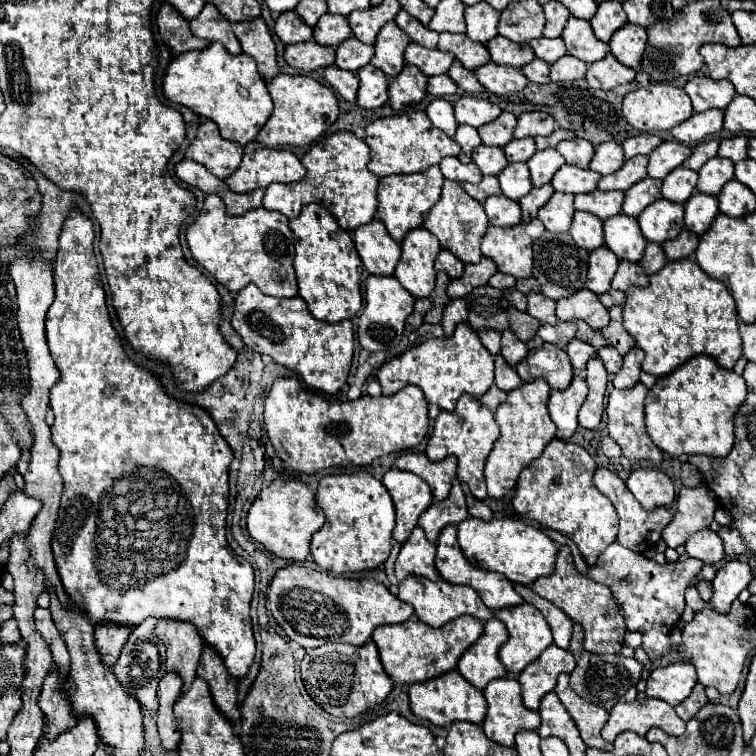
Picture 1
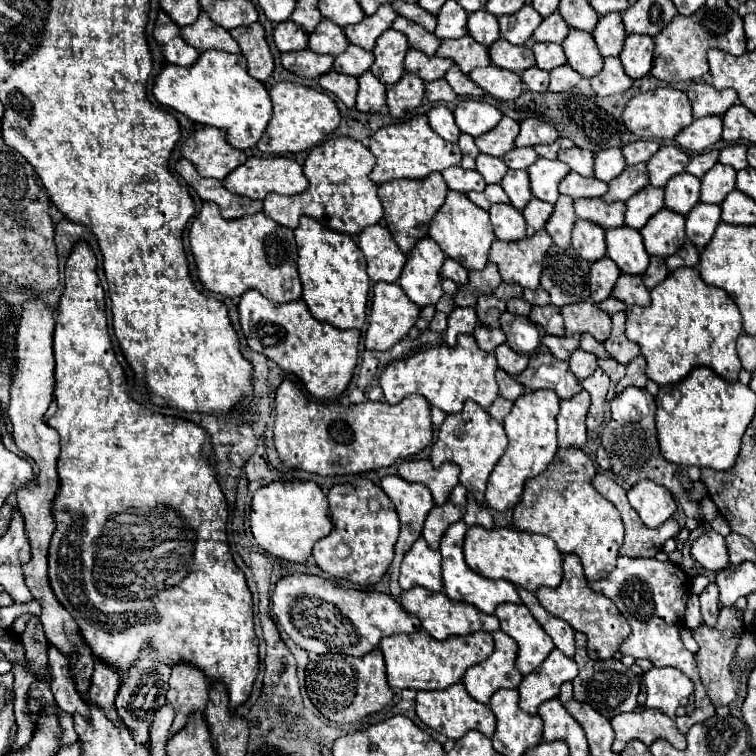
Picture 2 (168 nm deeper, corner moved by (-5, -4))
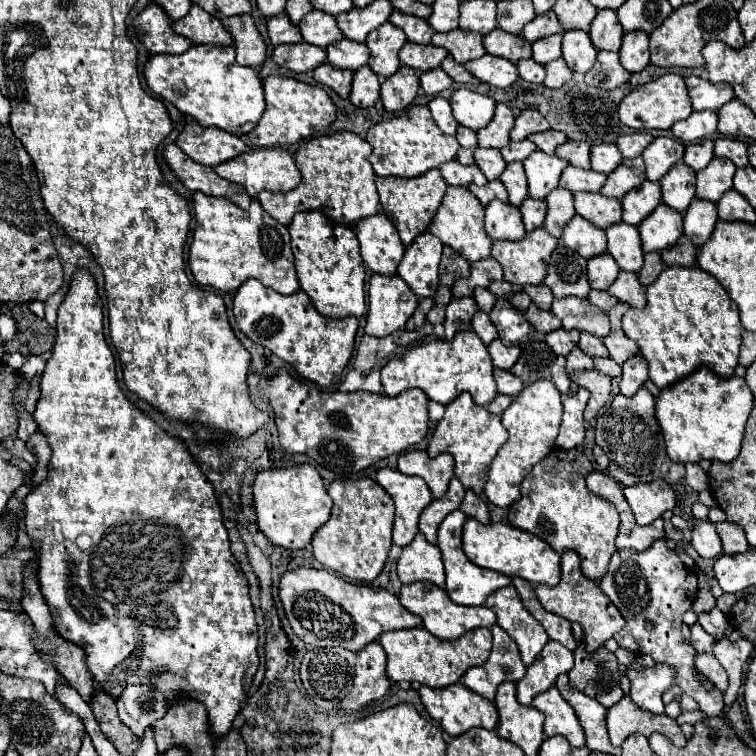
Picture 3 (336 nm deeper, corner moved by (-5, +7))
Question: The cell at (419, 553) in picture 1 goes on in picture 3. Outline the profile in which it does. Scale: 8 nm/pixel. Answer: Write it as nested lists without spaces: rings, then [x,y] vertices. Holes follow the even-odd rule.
[[[418,533],[414,541],[404,547],[398,559],[398,577],[402,583],[430,581],[434,585],[444,585],[444,563],[440,549]]]

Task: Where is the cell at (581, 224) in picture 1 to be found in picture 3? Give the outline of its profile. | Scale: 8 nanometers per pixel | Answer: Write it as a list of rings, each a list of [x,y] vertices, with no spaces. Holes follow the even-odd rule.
[[[574,215],[564,227],[562,241],[568,249],[574,249],[586,259],[606,251],[606,233],[580,215]]]

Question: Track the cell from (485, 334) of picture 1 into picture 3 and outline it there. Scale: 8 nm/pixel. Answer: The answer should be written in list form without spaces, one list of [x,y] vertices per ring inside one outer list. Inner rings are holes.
[[[480,309],[474,313],[474,319],[472,319],[472,329],[478,333],[478,337],[490,345],[490,341],[496,339],[496,329],[494,329],[494,323],[490,321],[490,317],[486,313],[482,313]]]

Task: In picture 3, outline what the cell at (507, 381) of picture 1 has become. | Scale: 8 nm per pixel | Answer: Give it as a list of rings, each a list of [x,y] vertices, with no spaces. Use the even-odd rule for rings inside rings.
[[[494,369],[494,379],[498,385],[498,393],[506,393],[506,395],[516,397],[524,389],[524,383],[516,375],[512,375],[510,371]]]

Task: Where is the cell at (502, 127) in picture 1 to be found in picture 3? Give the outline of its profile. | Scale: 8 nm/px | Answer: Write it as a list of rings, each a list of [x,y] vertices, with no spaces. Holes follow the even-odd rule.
[[[498,103],[492,121],[478,131],[478,145],[480,147],[496,147],[502,149],[510,143],[510,129],[514,127],[514,115],[508,105]]]

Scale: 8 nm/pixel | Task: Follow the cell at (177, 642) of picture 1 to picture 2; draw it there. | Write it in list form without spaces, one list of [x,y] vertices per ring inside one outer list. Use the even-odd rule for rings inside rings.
[[[176,664],[170,676],[170,688],[166,692],[166,702],[174,708],[174,724],[170,736],[186,726],[186,720],[194,712],[204,712],[208,702],[208,682],[206,676],[192,668],[190,664]]]

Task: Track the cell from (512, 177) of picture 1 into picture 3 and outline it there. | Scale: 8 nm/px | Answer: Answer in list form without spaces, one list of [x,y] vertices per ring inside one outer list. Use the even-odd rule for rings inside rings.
[[[514,161],[508,163],[504,173],[500,175],[500,181],[506,185],[508,195],[510,195],[510,203],[520,207],[520,203],[526,199],[528,195],[528,185],[526,185],[526,173],[524,173],[524,165]]]

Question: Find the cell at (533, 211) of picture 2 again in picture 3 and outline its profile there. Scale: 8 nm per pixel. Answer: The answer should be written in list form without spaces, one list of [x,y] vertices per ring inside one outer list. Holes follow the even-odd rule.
[[[526,197],[524,203],[520,205],[522,211],[522,219],[526,225],[526,231],[538,229],[544,225],[544,217],[546,217],[546,201],[544,199],[534,199],[534,197]]]

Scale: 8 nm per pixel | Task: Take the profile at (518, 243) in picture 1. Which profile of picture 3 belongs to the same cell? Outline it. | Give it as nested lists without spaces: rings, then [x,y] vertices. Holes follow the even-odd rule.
[[[544,227],[534,229],[520,241],[494,241],[492,257],[504,267],[504,279],[518,285],[538,285],[546,277],[550,253],[558,239]]]

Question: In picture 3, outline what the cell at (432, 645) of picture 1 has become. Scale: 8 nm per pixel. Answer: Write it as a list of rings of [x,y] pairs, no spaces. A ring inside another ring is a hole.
[[[424,627],[386,631],[380,635],[380,645],[388,655],[388,677],[392,681],[418,681],[428,687],[446,687],[458,683],[468,667],[482,665],[492,649],[492,633],[486,627],[466,631],[462,637],[442,641]]]

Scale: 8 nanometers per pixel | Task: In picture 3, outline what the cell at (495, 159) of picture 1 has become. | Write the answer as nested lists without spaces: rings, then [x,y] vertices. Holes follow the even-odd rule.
[[[478,147],[476,153],[474,153],[474,159],[476,159],[476,165],[482,169],[482,173],[486,175],[488,181],[498,179],[500,173],[504,171],[504,167],[506,167],[506,161],[504,161],[500,149]]]

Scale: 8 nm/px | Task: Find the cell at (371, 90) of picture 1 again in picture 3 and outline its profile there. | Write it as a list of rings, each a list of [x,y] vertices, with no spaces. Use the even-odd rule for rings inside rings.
[[[364,65],[354,73],[350,101],[356,107],[372,107],[372,105],[376,105],[378,99],[380,99],[378,75],[370,69],[370,65]]]

